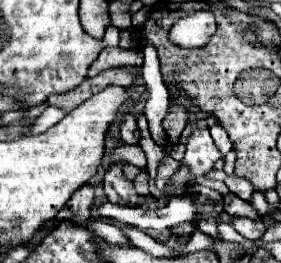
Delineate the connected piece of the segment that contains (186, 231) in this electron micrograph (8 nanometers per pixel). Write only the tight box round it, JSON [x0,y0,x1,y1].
[170,222,196,238]

